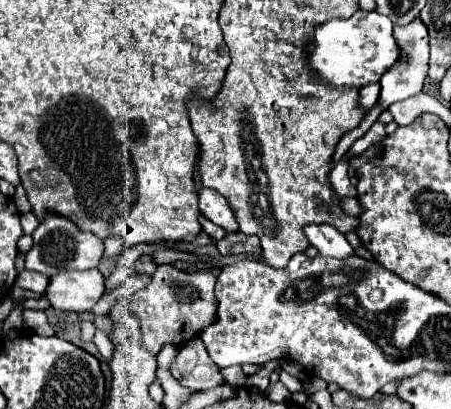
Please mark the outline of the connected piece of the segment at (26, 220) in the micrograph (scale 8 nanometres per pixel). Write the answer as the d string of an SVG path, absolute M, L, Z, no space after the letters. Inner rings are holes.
M33 211L21 215L21 227L23 227L25 235L31 235L33 229L37 227L37 223L39 223L39 219L37 219L37 215L33 215Z

